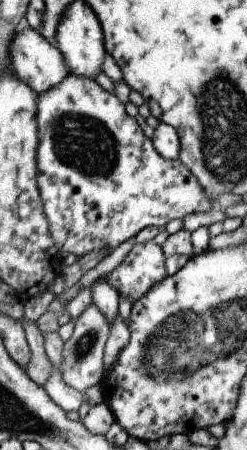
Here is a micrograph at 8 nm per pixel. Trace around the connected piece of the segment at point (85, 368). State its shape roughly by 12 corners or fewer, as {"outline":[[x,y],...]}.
{"outline":[[92,303],[61,349],[60,377],[83,393],[100,382],[107,320]]}

